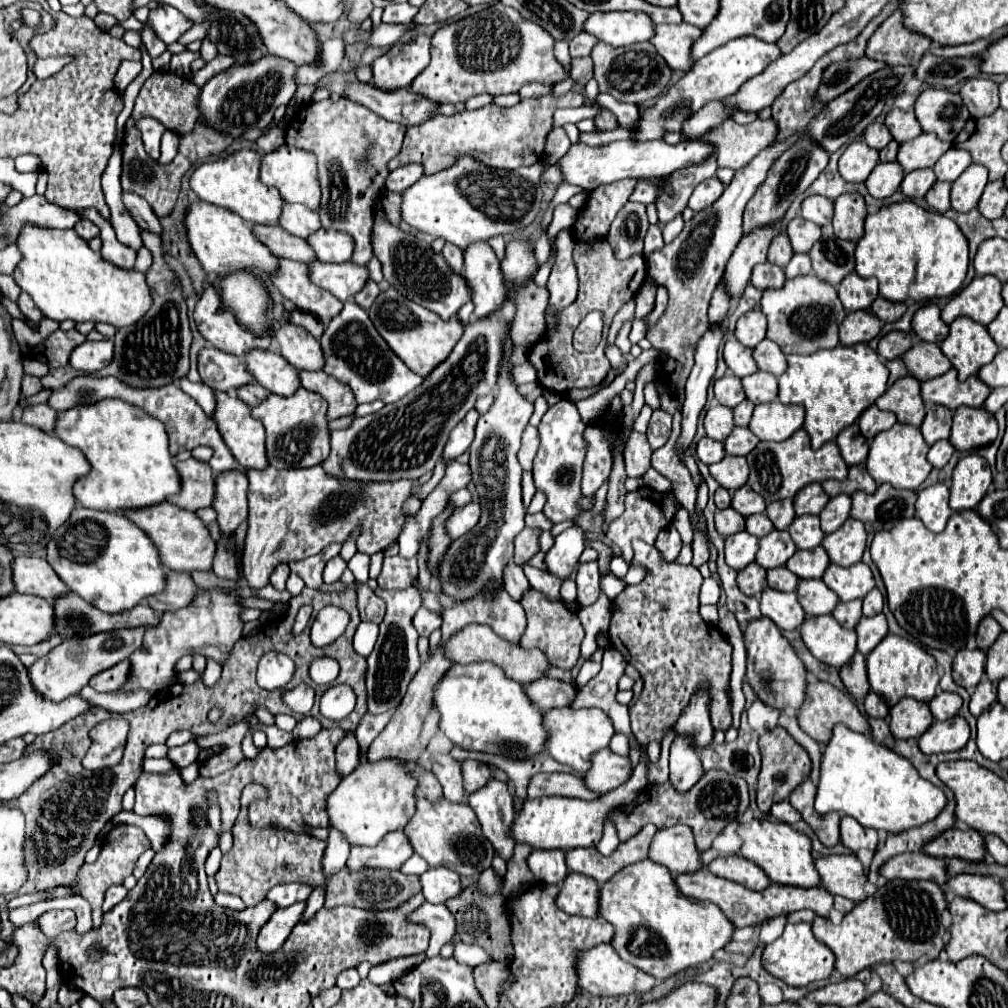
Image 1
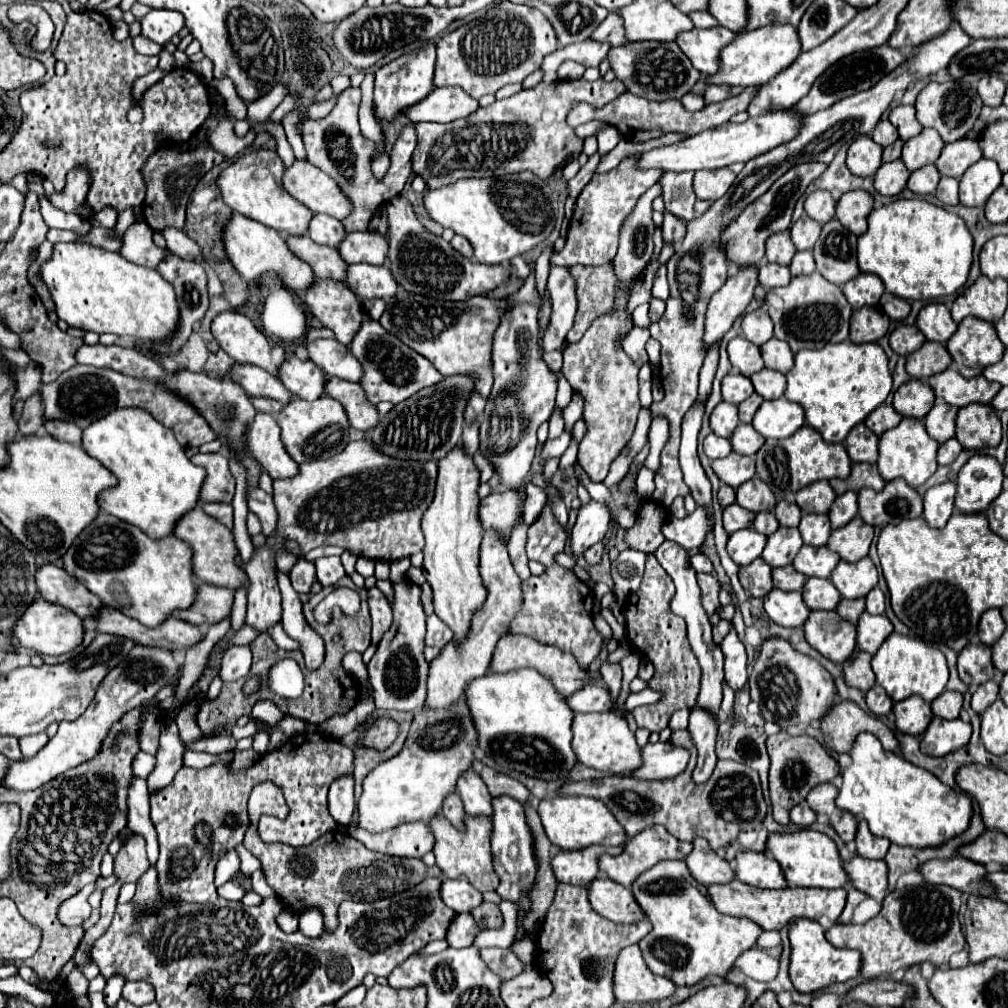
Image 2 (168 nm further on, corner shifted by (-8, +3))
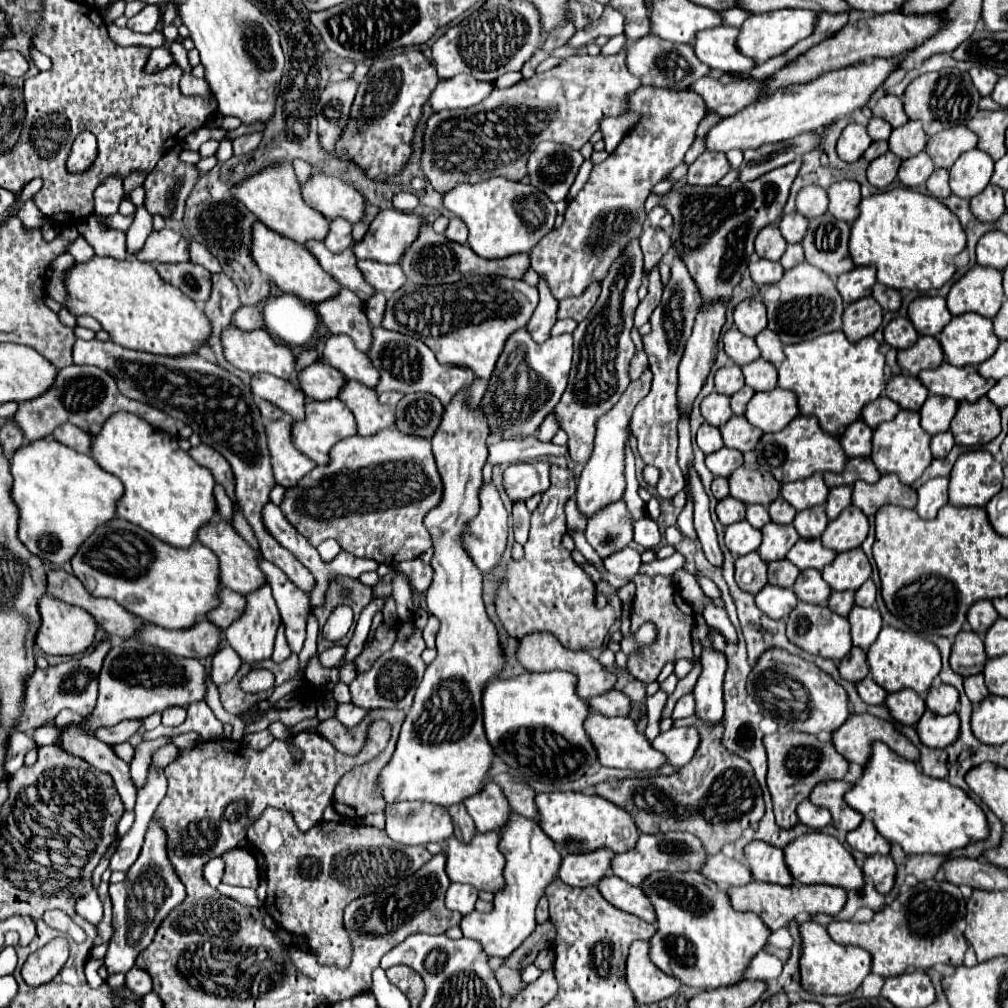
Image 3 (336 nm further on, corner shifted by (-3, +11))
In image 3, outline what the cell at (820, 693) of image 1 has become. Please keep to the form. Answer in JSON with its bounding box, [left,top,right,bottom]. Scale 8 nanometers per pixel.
[832,714,920,768]

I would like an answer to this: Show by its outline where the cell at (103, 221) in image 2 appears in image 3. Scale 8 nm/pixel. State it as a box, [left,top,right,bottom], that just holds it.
[94,174,124,214]

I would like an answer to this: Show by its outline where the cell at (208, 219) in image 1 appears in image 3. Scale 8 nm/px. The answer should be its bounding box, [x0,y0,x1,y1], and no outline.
[252,222,340,306]

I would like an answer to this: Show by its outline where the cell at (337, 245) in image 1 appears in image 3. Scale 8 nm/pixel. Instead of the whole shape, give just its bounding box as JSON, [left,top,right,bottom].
[354,210,426,264]

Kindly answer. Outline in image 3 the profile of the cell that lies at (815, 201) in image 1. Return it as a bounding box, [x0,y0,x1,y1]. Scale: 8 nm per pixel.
[796,186,828,220]

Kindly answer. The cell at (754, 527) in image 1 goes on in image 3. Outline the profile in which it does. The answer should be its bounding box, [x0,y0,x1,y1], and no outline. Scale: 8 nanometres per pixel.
[746,504,770,528]

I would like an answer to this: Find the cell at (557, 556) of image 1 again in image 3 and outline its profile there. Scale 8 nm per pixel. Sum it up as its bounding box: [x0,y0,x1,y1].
[576,370,652,516]

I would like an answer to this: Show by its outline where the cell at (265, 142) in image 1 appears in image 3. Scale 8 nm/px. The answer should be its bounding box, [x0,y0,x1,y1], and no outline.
[232,132,262,156]

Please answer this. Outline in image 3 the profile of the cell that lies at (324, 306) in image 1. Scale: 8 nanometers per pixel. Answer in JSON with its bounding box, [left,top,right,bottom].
[316,288,372,352]

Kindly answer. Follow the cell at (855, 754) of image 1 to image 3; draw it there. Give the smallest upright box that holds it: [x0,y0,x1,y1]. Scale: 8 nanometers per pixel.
[844,742,990,856]

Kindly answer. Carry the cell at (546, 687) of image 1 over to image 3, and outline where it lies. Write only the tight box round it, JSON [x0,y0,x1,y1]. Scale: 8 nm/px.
[590,690,630,716]

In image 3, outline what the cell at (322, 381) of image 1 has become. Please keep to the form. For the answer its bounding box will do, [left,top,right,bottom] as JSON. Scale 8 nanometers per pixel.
[340,382,396,436]

